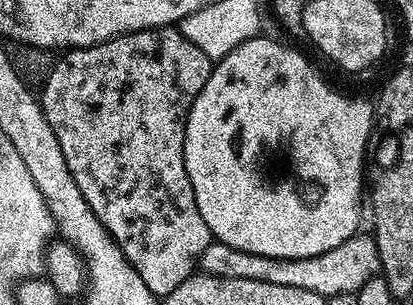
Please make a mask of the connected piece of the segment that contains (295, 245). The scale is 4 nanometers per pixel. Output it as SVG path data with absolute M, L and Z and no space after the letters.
M265 38L243 41L239 49L227 53L227 57L216 60L212 73L207 77L207 85L203 85L199 97L195 97L195 105L191 105L189 117L185 121L187 177L191 177L191 189L195 189L195 205L199 205L199 213L203 213L203 221L207 221L209 234L216 242L243 249L243 253L259 253L259 257L319 257L319 253L327 253L327 249L335 249L335 245L343 245L343 241L358 234L361 203L363 207L361 174L365 171L365 146L369 143L369 134L375 131L375 111L363 100L348 99L347 96L340 95L335 88L328 87L321 80L320 73L295 48L288 47L277 39Z

